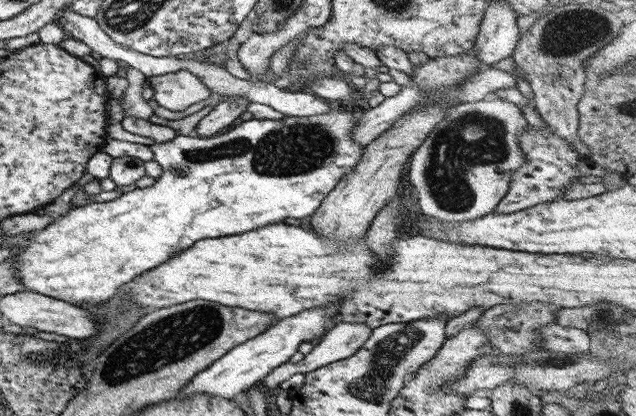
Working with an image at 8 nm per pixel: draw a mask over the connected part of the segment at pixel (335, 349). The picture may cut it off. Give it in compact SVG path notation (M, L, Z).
M340 322L332 326L304 359L296 363L286 361L268 373L263 380L264 388L274 390L293 374L306 374L330 363L350 358L370 338L372 331L374 330L368 324L358 322Z

